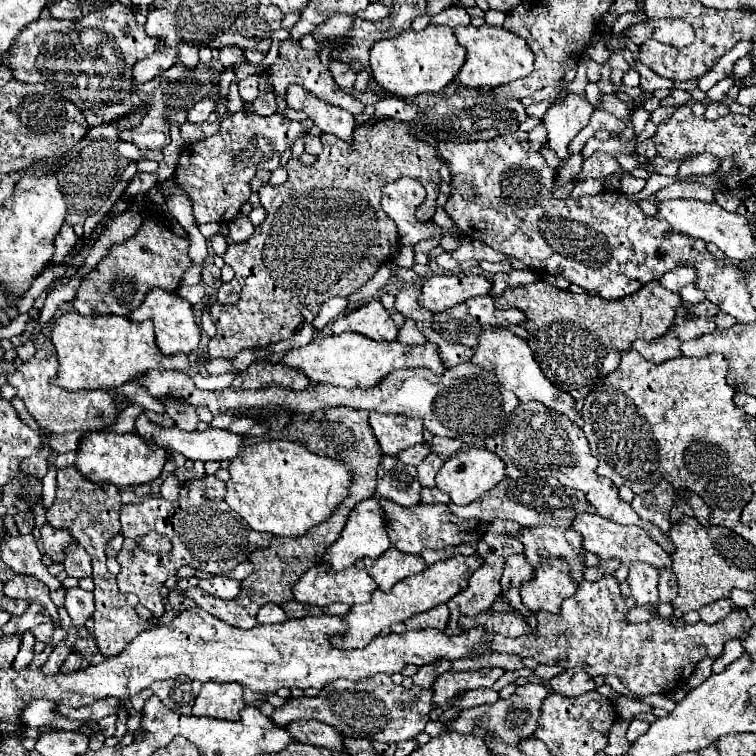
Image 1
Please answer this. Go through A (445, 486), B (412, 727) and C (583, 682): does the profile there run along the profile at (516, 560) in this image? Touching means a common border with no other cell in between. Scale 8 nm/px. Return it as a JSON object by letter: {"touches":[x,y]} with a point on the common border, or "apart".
{"A":"apart","B":"apart","C":"apart"}

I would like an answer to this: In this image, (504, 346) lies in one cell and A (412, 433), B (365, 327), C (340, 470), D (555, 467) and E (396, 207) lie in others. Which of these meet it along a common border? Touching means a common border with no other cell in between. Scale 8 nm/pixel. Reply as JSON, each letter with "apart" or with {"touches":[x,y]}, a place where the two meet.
{"A":"apart","B":"apart","C":"apart","D":{"touches":[561,413]},"E":"apart"}

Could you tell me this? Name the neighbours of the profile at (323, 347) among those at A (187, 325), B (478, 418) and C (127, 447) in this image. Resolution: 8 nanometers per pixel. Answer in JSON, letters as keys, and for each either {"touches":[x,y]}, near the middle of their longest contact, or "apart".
{"A":"apart","B":{"touches":[380,380]},"C":"apart"}

